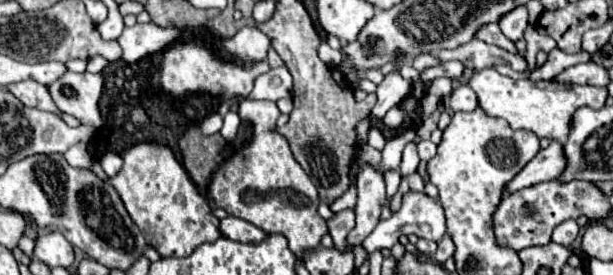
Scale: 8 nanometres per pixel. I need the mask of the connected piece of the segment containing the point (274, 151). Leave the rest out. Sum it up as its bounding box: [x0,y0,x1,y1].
[207,101,327,257]

